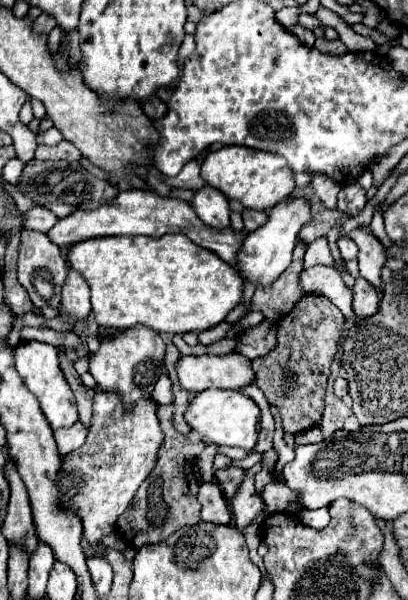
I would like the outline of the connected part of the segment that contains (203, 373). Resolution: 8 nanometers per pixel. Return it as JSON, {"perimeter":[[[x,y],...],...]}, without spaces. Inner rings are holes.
{"perimeter":[[[240,353],[230,355],[202,355],[202,357],[180,357],[176,361],[176,373],[182,389],[198,393],[210,387],[216,389],[238,389],[252,383],[250,359]]]}

